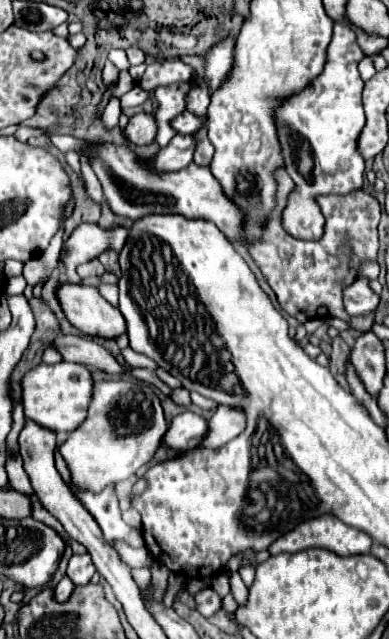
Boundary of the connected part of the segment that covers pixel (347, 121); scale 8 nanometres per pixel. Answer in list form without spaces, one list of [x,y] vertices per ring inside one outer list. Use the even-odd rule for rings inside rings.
[[[333,26],[333,38],[327,46],[327,62],[323,66],[323,72],[313,78],[301,92],[281,100],[281,104],[275,110],[275,126],[277,136],[283,152],[285,170],[295,182],[295,190],[291,192],[287,206],[283,210],[283,228],[297,228],[297,218],[315,218],[319,212],[319,206],[315,202],[321,194],[347,194],[351,190],[357,190],[363,186],[363,170],[365,162],[361,154],[357,152],[357,136],[361,128],[365,126],[363,116],[363,104],[361,104],[361,90],[363,80],[357,72],[357,64],[363,60],[363,50],[357,44],[355,34],[347,26]]]

